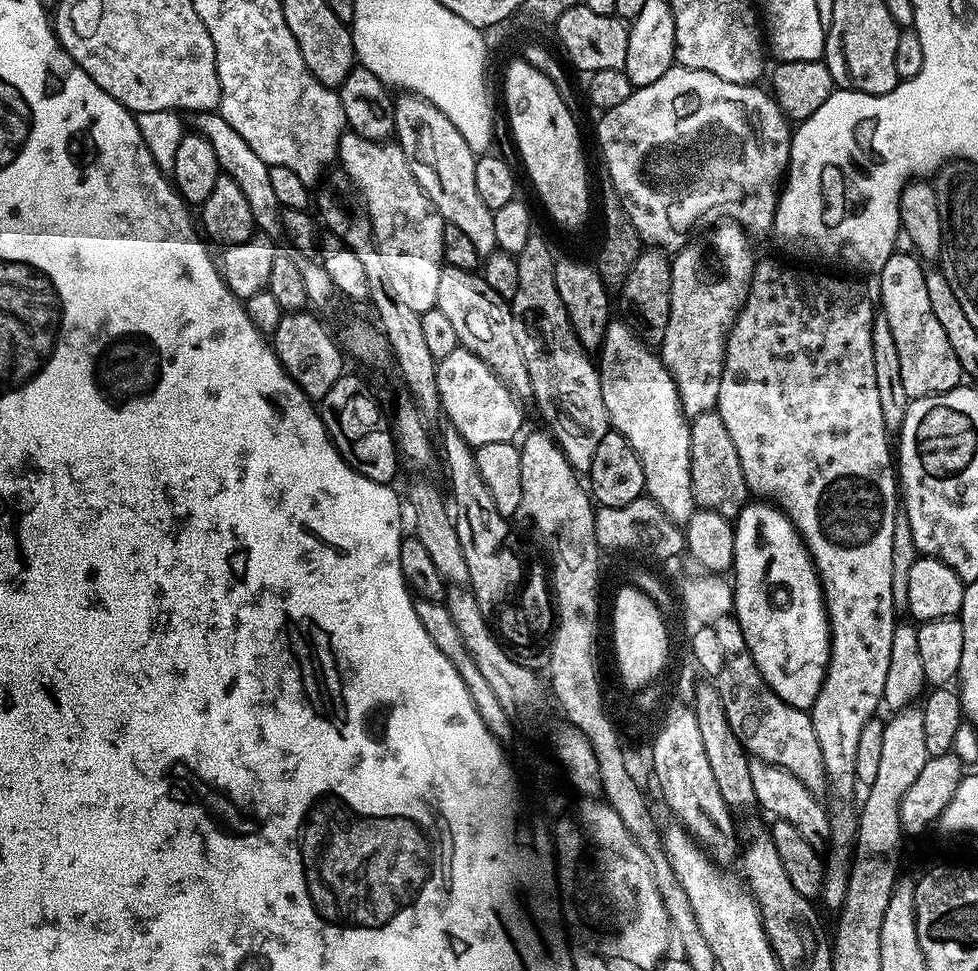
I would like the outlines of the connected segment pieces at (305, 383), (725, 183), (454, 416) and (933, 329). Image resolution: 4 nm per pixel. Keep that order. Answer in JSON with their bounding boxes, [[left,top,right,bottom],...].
[[270,311,345,402],[596,66,792,254],[436,348,524,450],[878,252,962,400]]

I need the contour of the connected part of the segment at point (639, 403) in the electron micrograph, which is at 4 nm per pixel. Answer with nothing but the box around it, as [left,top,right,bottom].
[598,323,697,526]

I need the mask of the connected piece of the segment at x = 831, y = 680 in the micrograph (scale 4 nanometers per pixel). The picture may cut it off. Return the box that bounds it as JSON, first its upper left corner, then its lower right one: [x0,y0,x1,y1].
[715,260,898,910]

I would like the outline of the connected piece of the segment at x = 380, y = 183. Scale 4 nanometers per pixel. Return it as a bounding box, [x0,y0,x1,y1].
[338,130,446,312]

